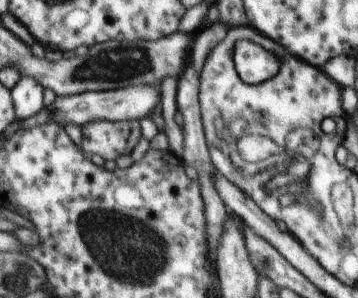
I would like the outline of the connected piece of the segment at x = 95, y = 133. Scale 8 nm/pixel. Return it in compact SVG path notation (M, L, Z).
M140 120L94 121L81 126L82 143L86 154L101 156L106 160L115 160L132 150L140 140Z

